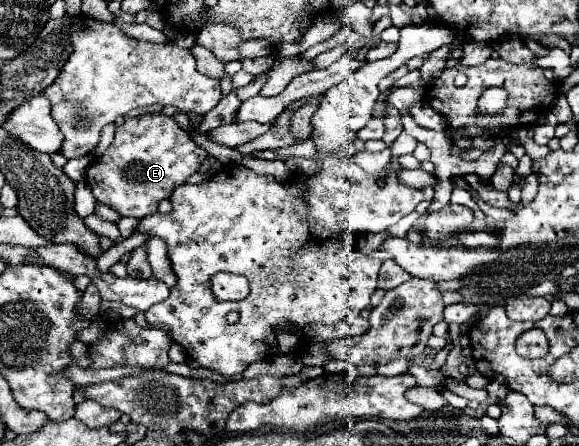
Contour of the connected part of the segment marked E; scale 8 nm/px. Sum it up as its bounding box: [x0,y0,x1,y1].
[86,112,208,218]

